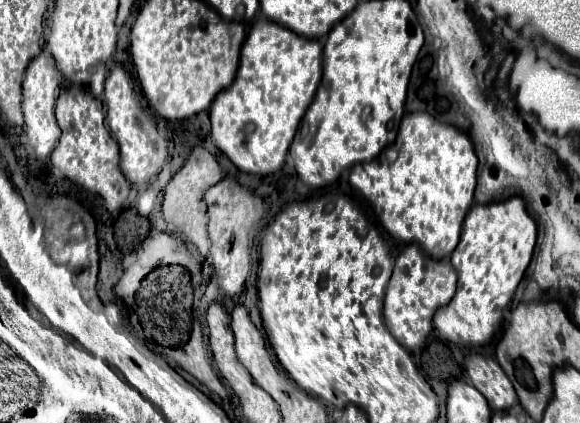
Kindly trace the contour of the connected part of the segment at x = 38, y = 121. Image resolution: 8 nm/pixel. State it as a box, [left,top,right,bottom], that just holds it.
[21,51,61,159]

